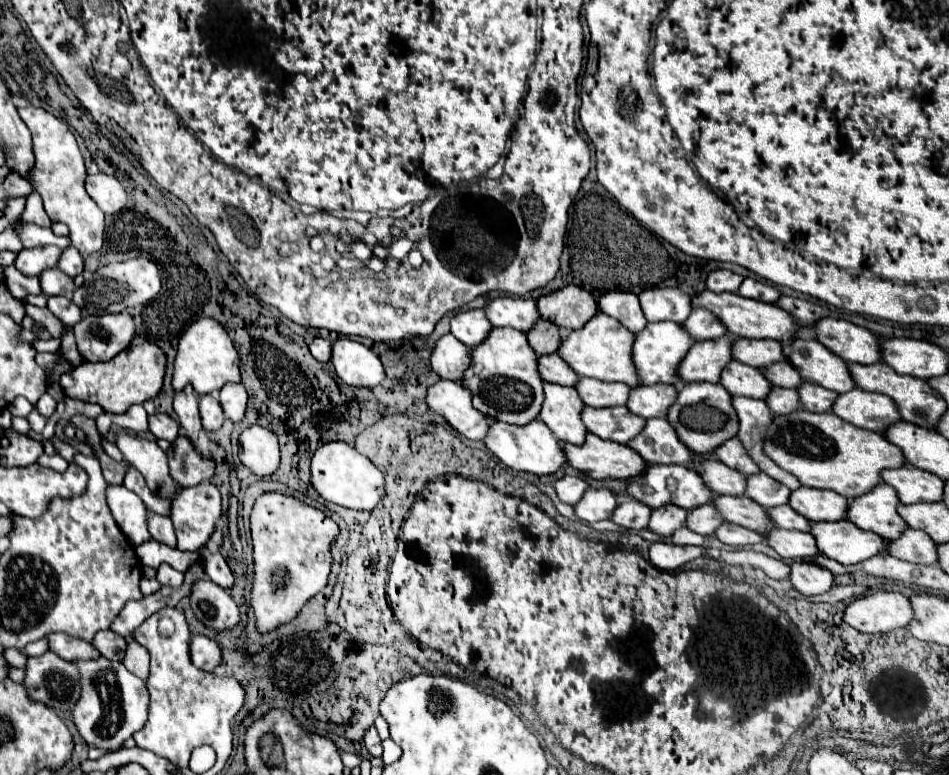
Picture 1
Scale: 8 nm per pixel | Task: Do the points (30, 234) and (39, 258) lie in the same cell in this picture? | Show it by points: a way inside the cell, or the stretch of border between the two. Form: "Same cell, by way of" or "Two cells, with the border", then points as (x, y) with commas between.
Two cells, with the border (24, 249), (35, 249), (36, 247), (48, 245), (55, 245), (63, 249)

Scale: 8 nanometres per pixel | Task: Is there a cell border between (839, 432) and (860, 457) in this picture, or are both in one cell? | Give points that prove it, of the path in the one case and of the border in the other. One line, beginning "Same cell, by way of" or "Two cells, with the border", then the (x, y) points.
Same cell, by way of (845, 448)

